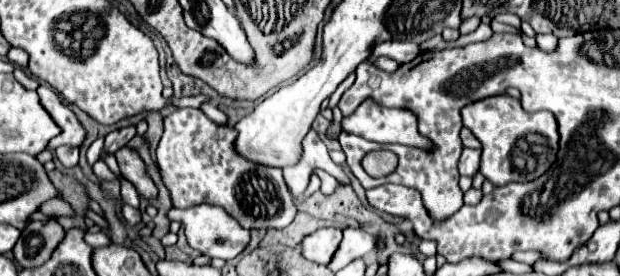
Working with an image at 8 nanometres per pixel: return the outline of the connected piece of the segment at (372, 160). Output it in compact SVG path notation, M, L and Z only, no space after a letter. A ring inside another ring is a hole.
M371 151L363 159L363 169L371 177L385 177L397 169L397 155L393 151Z

